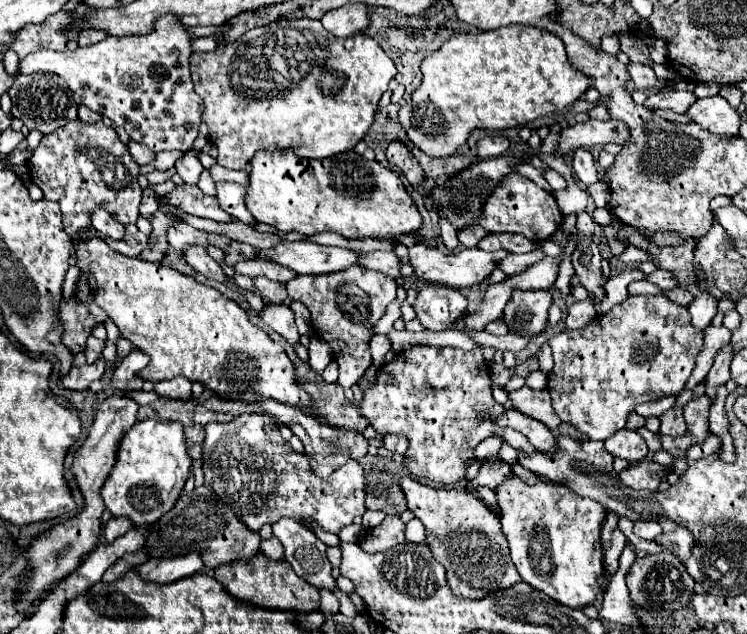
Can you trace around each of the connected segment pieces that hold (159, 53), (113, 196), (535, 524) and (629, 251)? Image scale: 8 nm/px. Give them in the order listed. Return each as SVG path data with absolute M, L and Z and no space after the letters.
M166 13L158 17L156 29L146 35L128 35L128 37L108 37L104 31L80 31L78 37L80 47L74 51L50 51L42 49L26 55L18 71L20 73L56 73L60 75L68 87L72 89L76 105L86 105L92 111L108 117L116 129L124 129L132 141L148 145L152 151L188 151L198 135L198 127L202 123L202 103L194 91L192 75L190 75L190 57L194 53L192 43L194 37L188 33L188 25L182 23L180 15Z
M72 121L44 135L28 165L32 183L42 189L44 199L60 205L64 231L68 231L68 235L88 227L90 215L98 205L106 205L124 225L136 223L140 215L138 207L142 201L142 189L138 185L138 163L132 159L116 131L106 127L102 121L94 125Z
M516 473L496 487L496 495L502 531L522 581L572 609L590 605L600 593L596 577L604 567L600 527L606 511L592 499L572 495L568 487L544 481L528 485Z
M626 247L626 251L620 255L622 263L642 263L642 261L652 261L648 251L640 251L638 247Z

